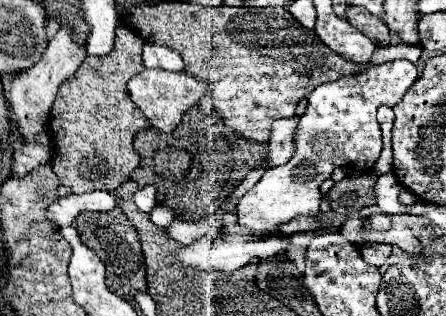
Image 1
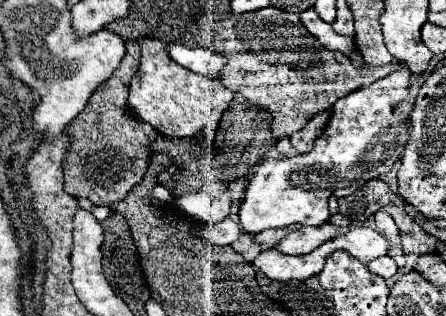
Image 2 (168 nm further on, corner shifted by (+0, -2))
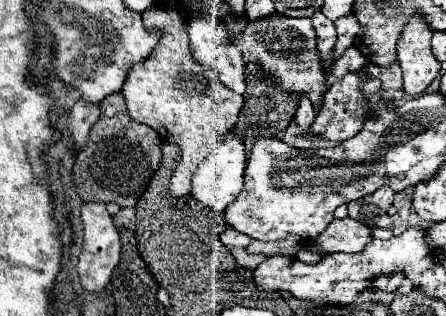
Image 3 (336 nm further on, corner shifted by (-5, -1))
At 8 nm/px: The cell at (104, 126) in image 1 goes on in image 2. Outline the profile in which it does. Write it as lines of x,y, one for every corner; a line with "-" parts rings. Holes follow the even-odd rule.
127,40
127,54
123,56
115,74
99,86
91,96
87,108
67,126
73,142
63,162
65,190
75,198
89,198
95,206
111,206
125,198
125,194
141,182
149,166
149,144
159,136
153,126
137,120
127,110
129,80
135,76
139,66
139,44
-
99,94
99,112
97,112

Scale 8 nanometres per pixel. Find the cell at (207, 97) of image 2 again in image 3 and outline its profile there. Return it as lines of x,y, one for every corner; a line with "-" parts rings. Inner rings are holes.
150,7
142,11
142,21
146,29
160,31
160,39
150,57
130,69
122,93
134,121
152,127
162,141
172,141
182,149
182,161
170,179
170,195
190,195
190,181
198,165
212,151
212,145
220,143
234,127
244,97
232,89
226,89
226,85
222,85
214,73
192,61
188,47
188,23
176,9
162,11

